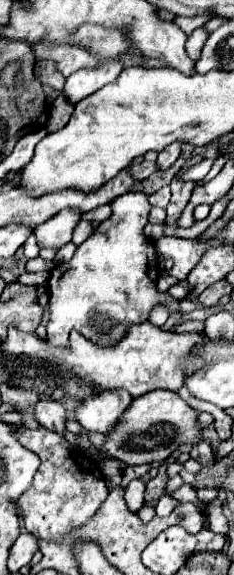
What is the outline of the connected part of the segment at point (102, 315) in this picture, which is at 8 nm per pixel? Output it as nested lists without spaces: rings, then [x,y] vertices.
[[[126,192],[118,198],[114,198],[114,202],[110,202],[110,208],[112,208],[112,216],[108,220],[100,222],[98,228],[94,228],[92,236],[76,248],[72,260],[66,264],[58,264],[50,270],[48,338],[50,338],[52,346],[68,346],[66,342],[68,342],[68,336],[72,330],[78,330],[80,334],[84,334],[86,338],[90,338],[102,346],[110,346],[126,334],[126,328],[130,324],[146,322],[150,316],[150,310],[158,302],[166,302],[170,312],[178,310],[180,313],[190,313],[196,309],[195,303],[188,302],[187,298],[174,300],[168,292],[162,294],[156,290],[158,254],[156,254],[152,240],[148,240],[144,234],[144,226],[148,224],[148,212],[152,208],[148,202],[148,196],[144,192]]]

